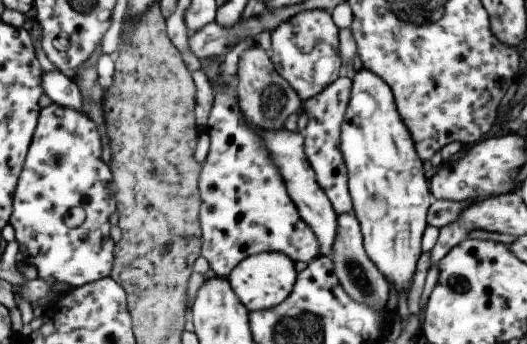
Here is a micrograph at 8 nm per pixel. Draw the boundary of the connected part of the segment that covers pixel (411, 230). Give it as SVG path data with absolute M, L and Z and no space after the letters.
M360 69L352 81L350 101L340 125L340 151L346 165L348 189L363 236L363 245L368 258L376 265L398 296L409 293L416 266L422 254L422 238L427 228L430 205L434 203L428 181L424 175L423 162L416 153L412 135L400 113L392 89L378 75L368 69Z

